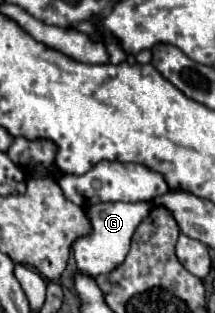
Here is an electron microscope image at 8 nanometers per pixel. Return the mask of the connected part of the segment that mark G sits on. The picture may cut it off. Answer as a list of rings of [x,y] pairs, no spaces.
[[[122,201],[98,203],[98,205],[88,207],[86,213],[92,223],[92,233],[76,239],[76,243],[72,247],[78,269],[90,277],[98,277],[98,275],[104,275],[104,273],[110,273],[112,269],[116,269],[128,255],[130,239],[132,239],[136,227],[142,223],[142,219],[150,213],[150,207],[152,207],[150,203],[122,203]]]

